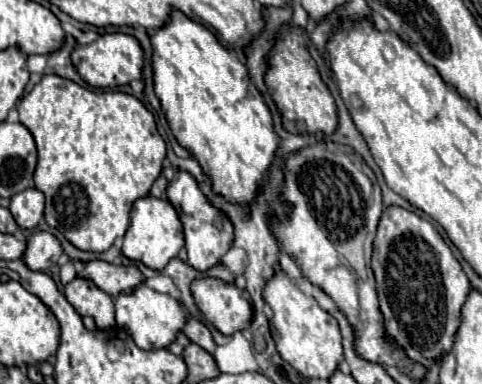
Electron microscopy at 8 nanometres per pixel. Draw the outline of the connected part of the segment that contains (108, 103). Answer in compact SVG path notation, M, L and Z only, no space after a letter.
M43 75L41 81L21 97L17 111L21 123L31 131L37 143L39 163L35 169L35 187L45 195L47 223L61 231L81 251L107 251L115 237L125 235L133 201L149 195L153 181L161 173L167 149L161 135L157 135L151 111L129 93L93 93L59 75Z

